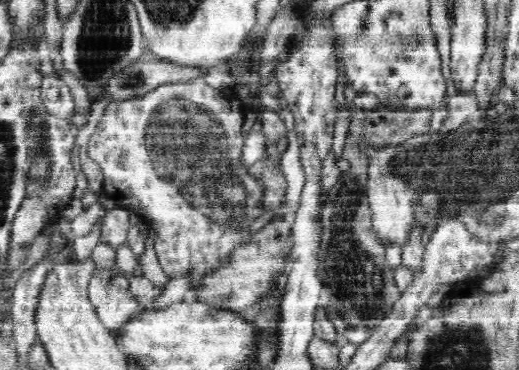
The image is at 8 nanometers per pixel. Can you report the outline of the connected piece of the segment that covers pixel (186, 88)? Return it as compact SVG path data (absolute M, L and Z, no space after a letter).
M198 69L197 77L189 77L187 81L179 81L179 83L165 82L163 85L157 85L155 89L149 90L143 97L132 99L130 103L109 103L95 127L95 133L89 137L86 143L87 155L99 165L103 172L103 196L111 199L115 206L127 208L131 212L135 212L139 218L147 223L147 226L154 228L158 234L155 239L155 250L159 259L159 264L163 268L163 272L169 278L178 277L185 271L193 272L193 280L197 280L211 269L211 266L217 266L221 258L225 258L239 243L243 242L250 236L249 227L257 218L258 199L261 198L261 180L257 179L246 172L239 162L241 155L241 147L243 147L244 137L241 134L243 123L248 119L248 112L243 107L236 96L223 91L213 89L207 81L205 81L205 69Z

